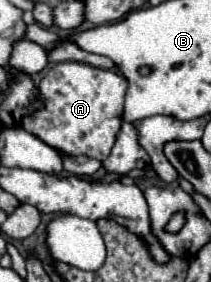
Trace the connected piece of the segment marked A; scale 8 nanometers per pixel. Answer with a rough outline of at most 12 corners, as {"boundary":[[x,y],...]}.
{"boundary":[[75,61],[41,79],[21,129],[107,159],[127,79]]}

